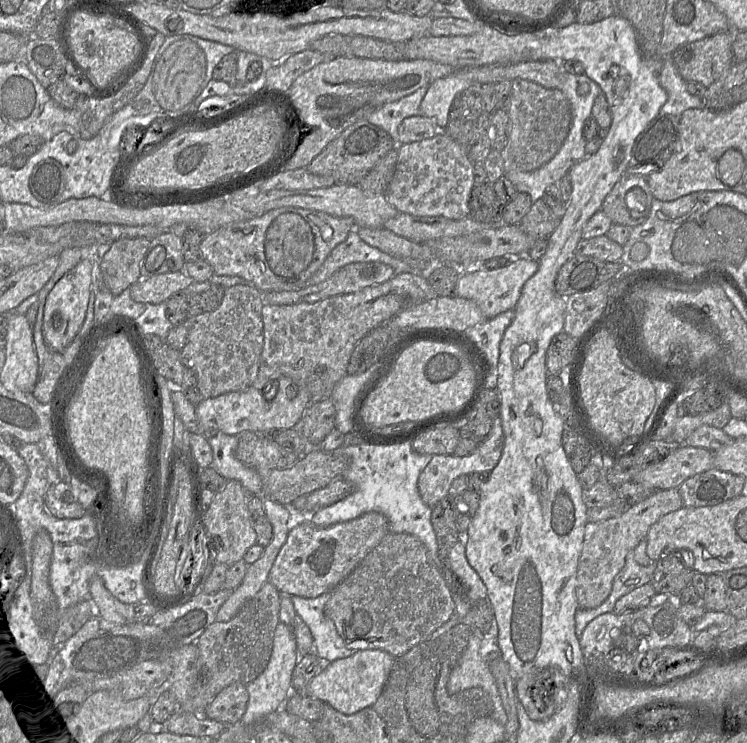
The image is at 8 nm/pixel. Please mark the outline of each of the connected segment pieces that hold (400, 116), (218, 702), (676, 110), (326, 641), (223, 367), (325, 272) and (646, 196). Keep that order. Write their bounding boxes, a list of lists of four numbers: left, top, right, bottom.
[[366,86,427,146],[199,683,249,725],[659,56,705,116],[291,593,355,662],[179,285,264,399],[312,230,421,284],[582,173,653,239]]

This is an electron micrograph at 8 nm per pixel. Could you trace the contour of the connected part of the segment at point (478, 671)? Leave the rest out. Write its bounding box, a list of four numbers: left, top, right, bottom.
[446,635,508,727]

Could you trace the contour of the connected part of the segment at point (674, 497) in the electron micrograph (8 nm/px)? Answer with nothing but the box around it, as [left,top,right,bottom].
[576,489,683,609]

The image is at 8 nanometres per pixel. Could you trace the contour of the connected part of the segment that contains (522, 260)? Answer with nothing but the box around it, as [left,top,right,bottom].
[456,253,539,319]

